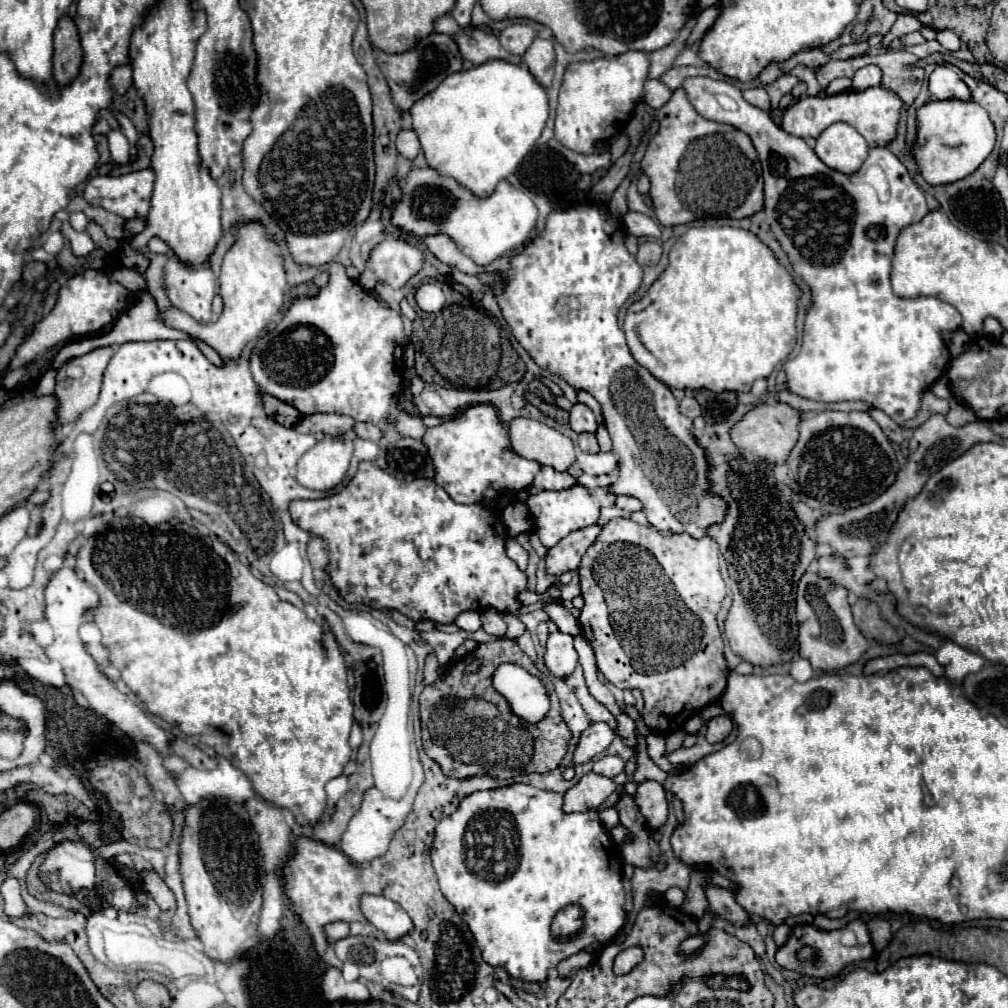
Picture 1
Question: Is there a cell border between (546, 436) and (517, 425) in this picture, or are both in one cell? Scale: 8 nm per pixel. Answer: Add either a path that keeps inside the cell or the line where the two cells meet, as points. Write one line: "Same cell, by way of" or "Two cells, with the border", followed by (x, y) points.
Same cell, by way of (546, 440)

